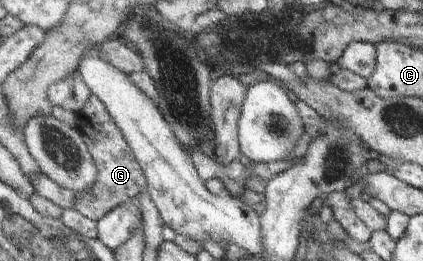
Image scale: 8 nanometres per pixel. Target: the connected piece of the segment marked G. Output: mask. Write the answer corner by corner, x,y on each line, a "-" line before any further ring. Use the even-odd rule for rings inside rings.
92,95
83,110
75,114
74,128
79,134
84,136
87,148
92,151
94,160
100,171
95,186
89,188
87,192
77,192
77,204
75,209
81,211
85,216
98,221
114,208
119,208
121,204
128,203
133,196
141,196
141,192
148,192
148,177
145,169
141,168
140,160
137,160
133,152
132,145
125,138
124,132
121,132
116,121
113,120
112,113
99,100
97,96

